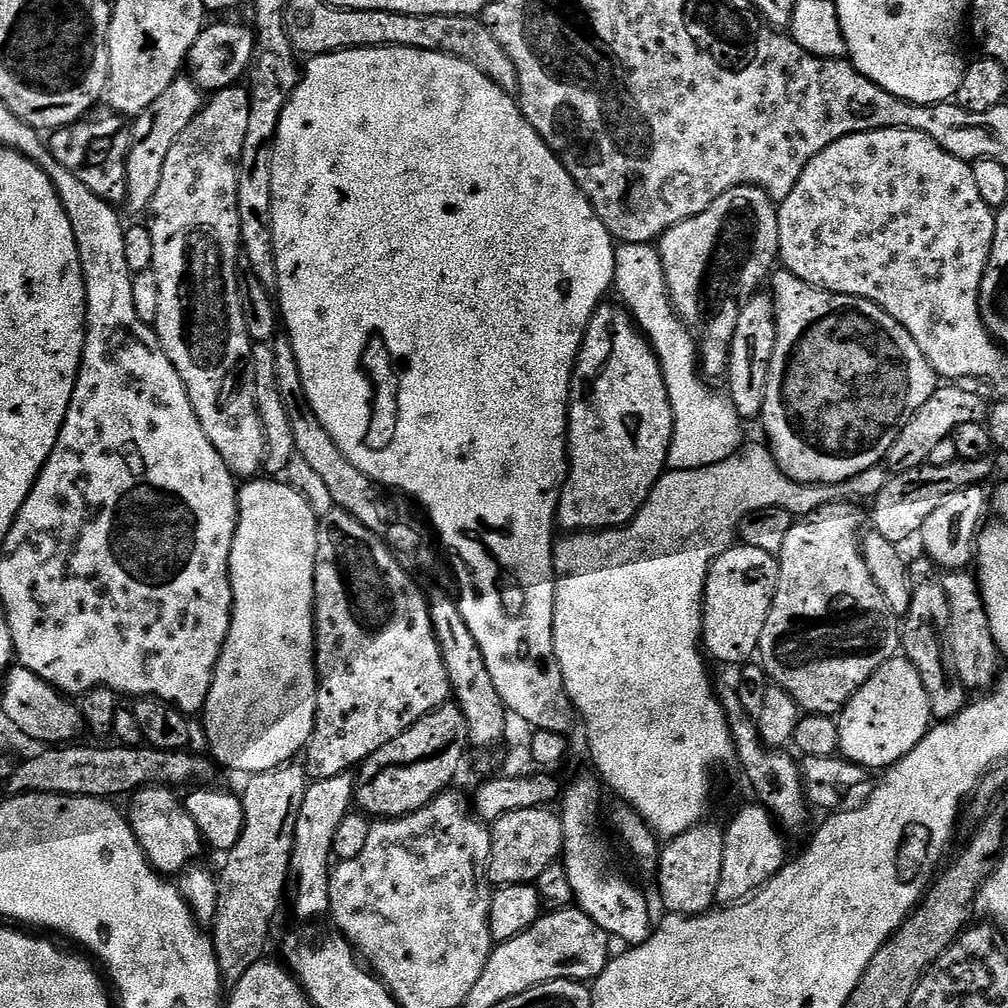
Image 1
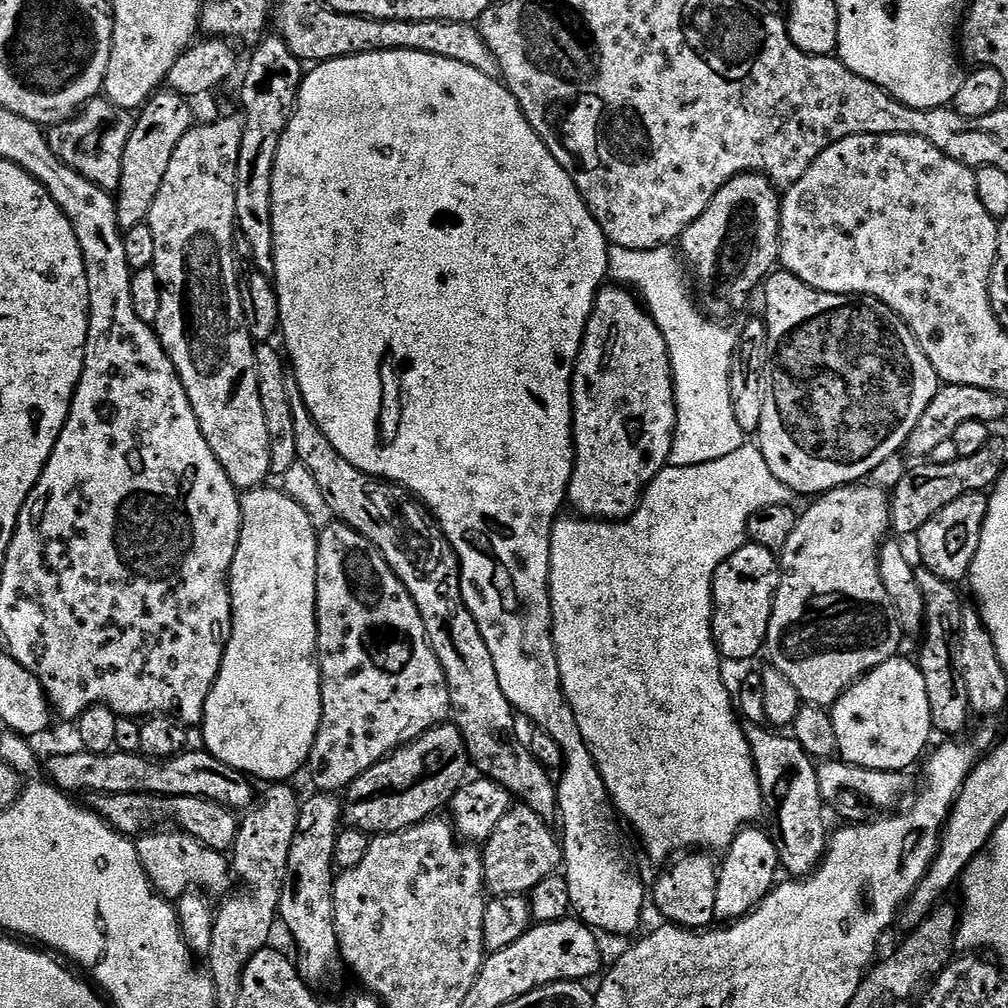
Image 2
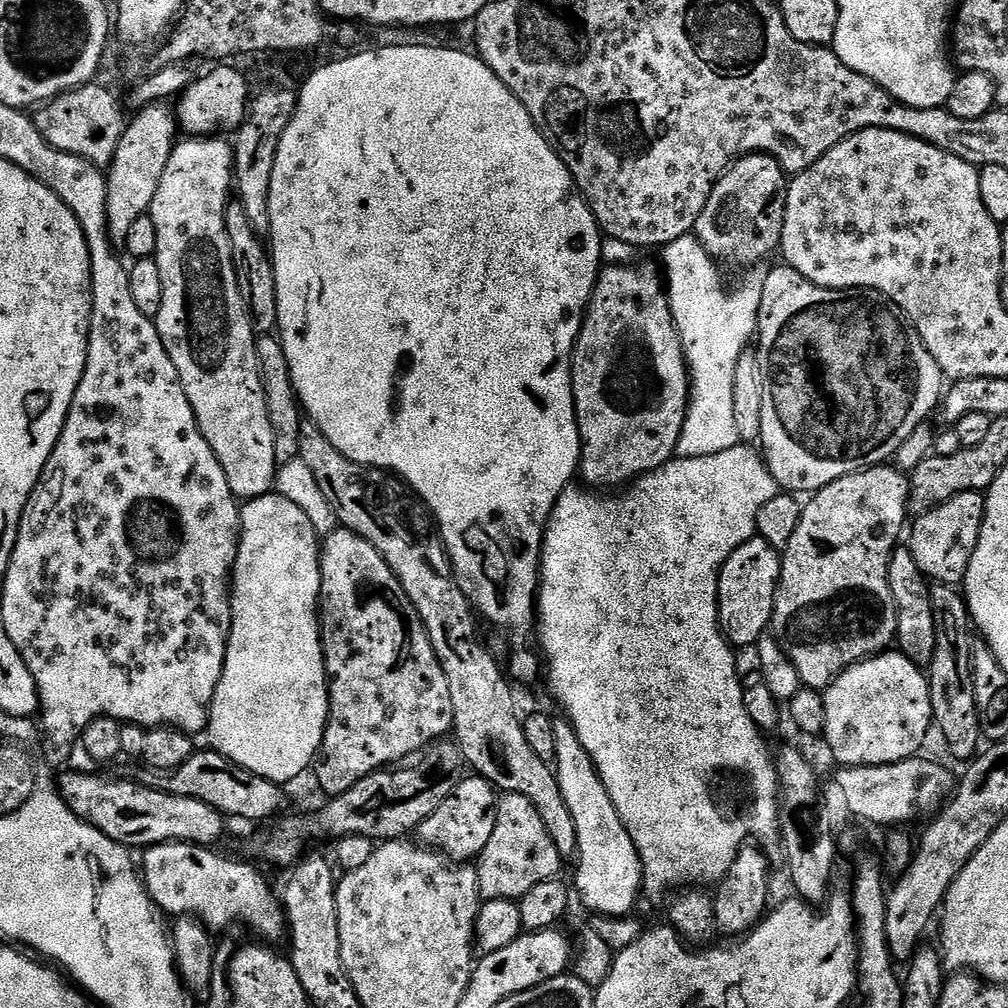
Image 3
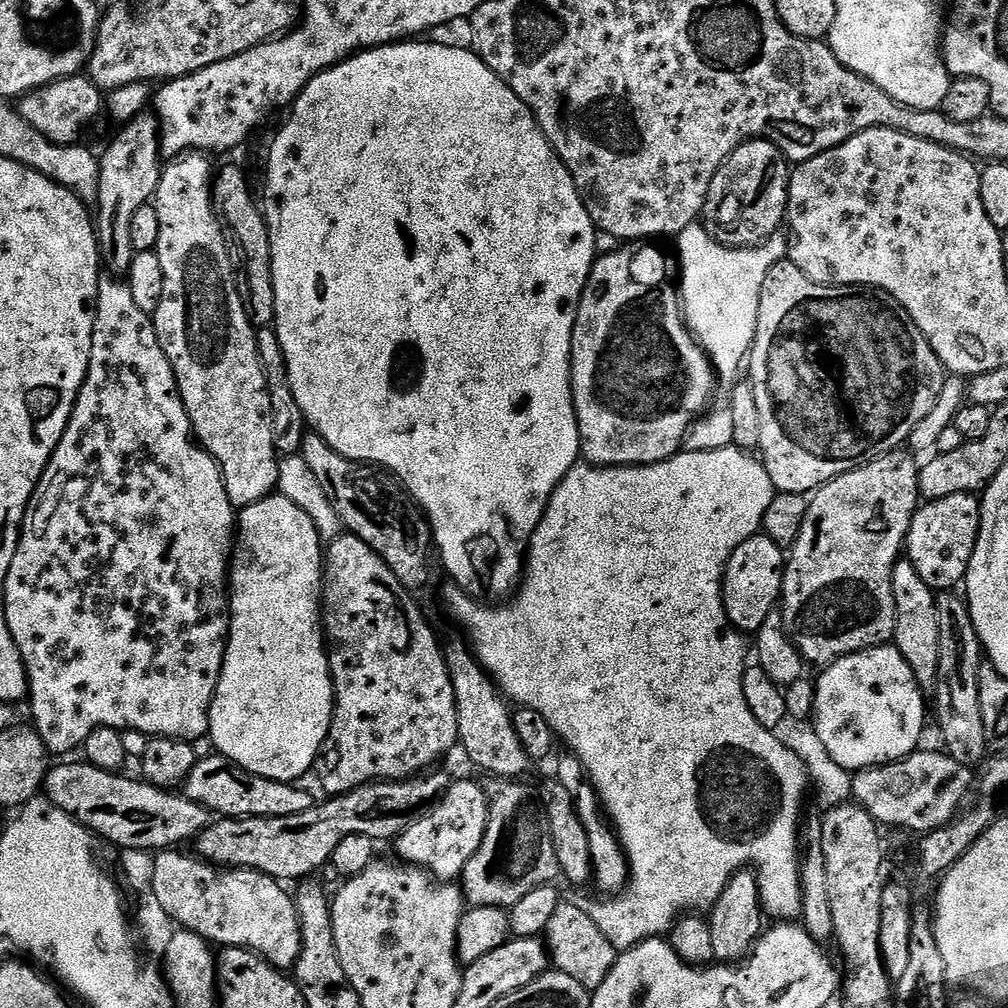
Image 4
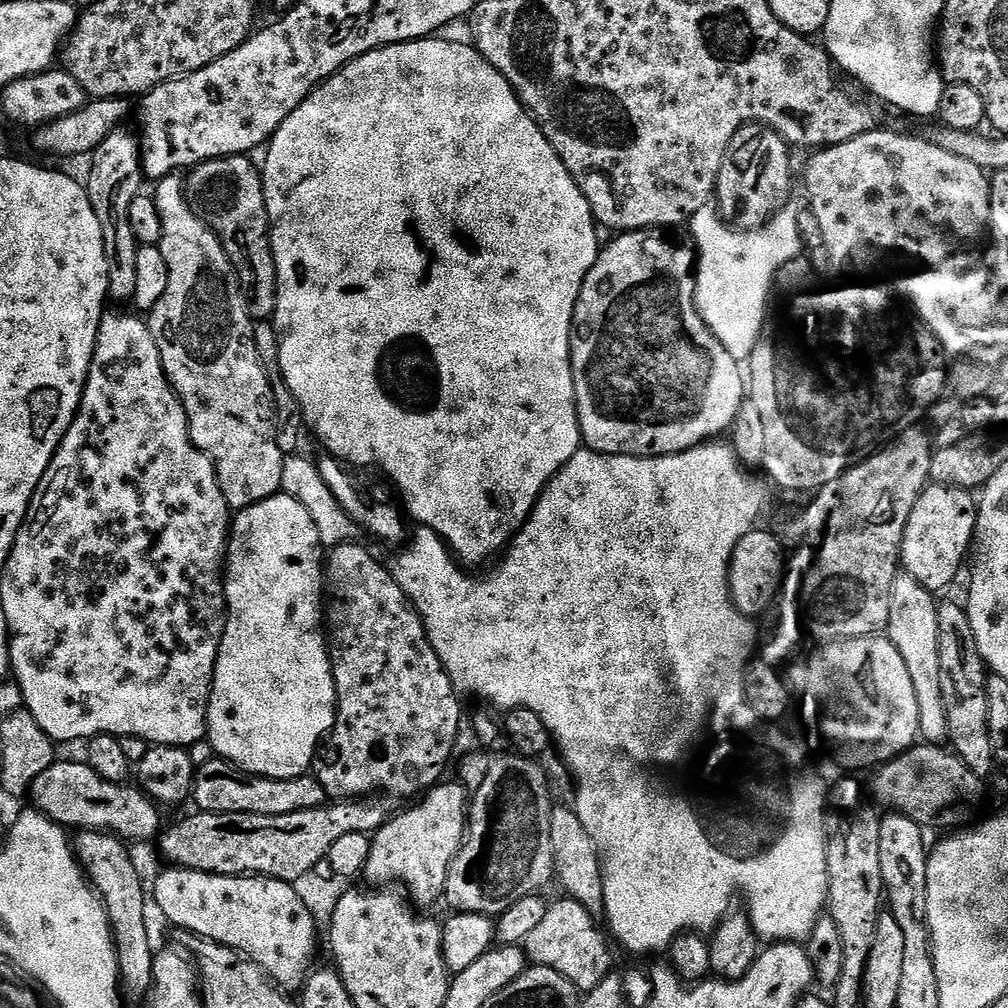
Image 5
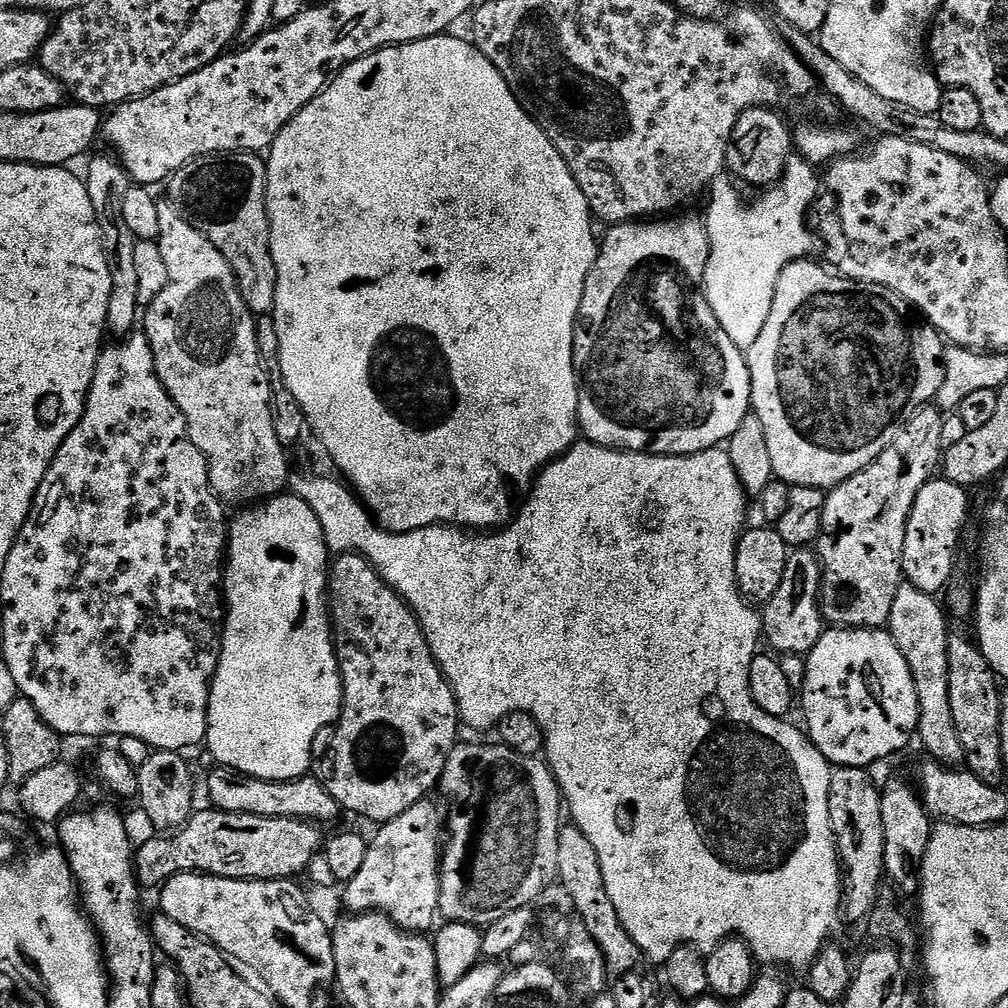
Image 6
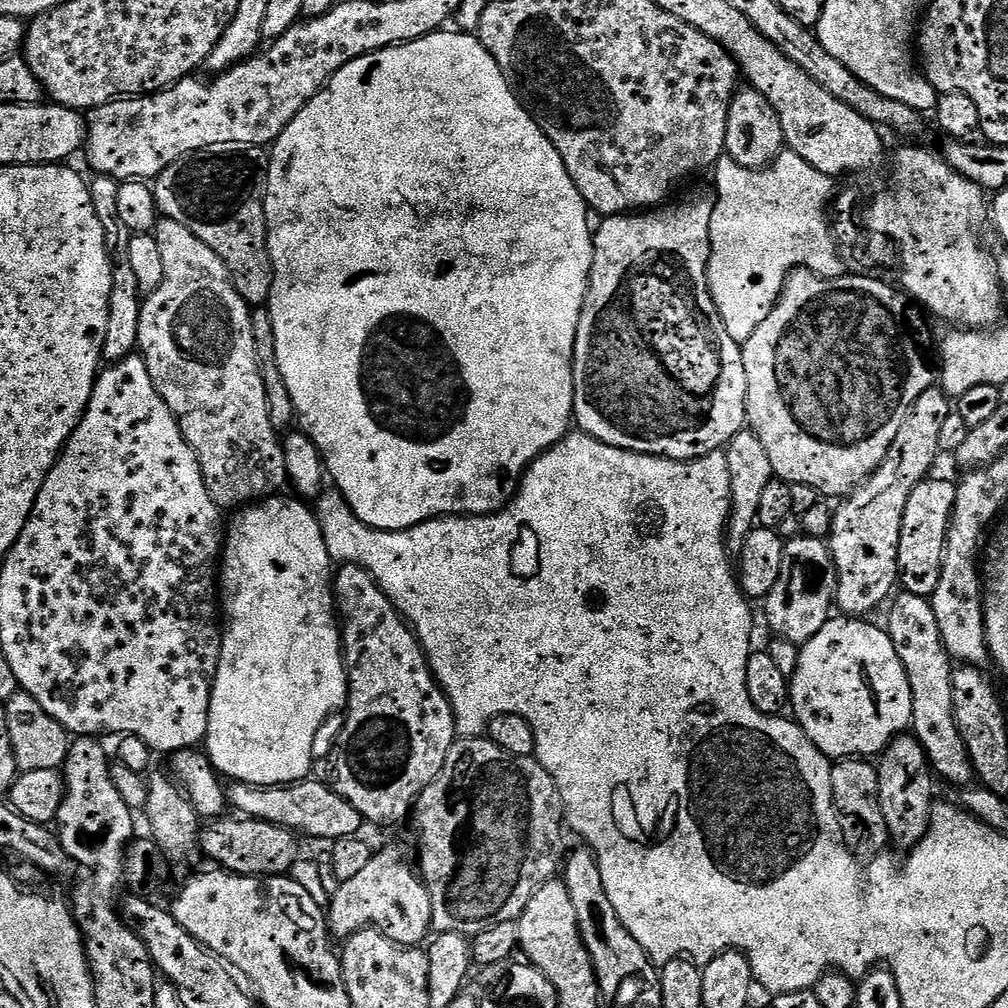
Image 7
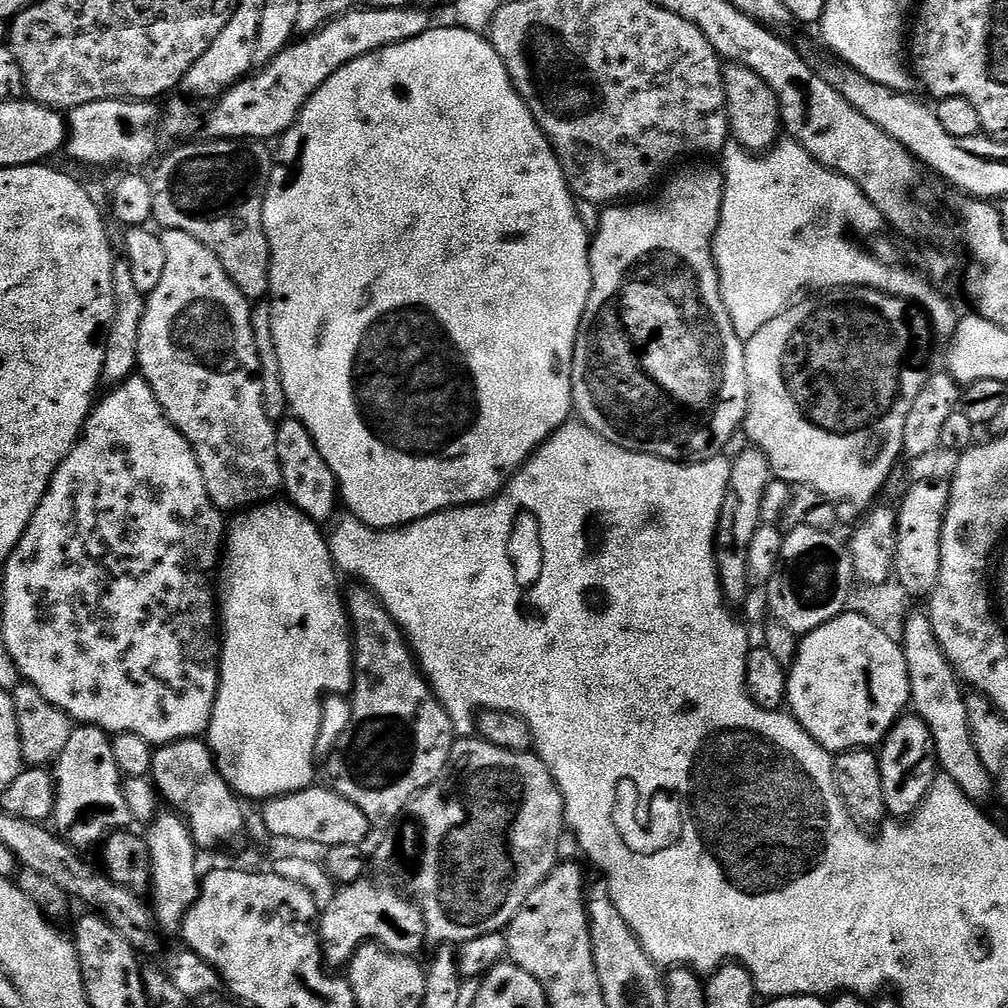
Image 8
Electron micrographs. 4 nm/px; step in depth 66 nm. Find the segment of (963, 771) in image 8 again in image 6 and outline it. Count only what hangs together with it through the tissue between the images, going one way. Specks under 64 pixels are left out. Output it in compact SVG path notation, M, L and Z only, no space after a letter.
M904 582L901 583L898 594L894 594L894 606L890 606L886 630L894 638L898 650L902 650L902 658L906 658L906 666L910 666L910 674L914 678L920 711L916 727L918 744L920 740L921 746L936 763L960 766L964 764L964 751L958 730L954 730L954 714L950 714L950 682L946 658L950 625L947 619L949 617L937 597Z

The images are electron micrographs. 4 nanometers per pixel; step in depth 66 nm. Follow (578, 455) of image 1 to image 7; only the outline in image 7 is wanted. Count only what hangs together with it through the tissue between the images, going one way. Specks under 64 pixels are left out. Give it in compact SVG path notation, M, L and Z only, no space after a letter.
M692 196L681 204L669 203L655 210L644 210L639 214L605 216L594 232L592 249L592 273L588 279L588 293L578 318L578 334L574 346L572 369L574 370L574 413L579 431L595 440L606 442L615 448L641 452L647 456L664 456L667 460L701 460L712 452L721 451L745 427L748 410L748 383L741 345L730 334L726 334L726 322L718 314L718 306L708 285L708 259L712 253L710 242L710 218L713 197Z

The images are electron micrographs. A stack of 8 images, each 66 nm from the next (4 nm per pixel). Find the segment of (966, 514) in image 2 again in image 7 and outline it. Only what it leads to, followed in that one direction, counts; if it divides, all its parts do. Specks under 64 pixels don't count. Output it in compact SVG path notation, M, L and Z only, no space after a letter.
M925 478L918 486L914 486L902 514L902 534L898 538L899 587L910 594L929 598L934 590L938 590L948 527L956 501L956 484L953 481L932 479Z

